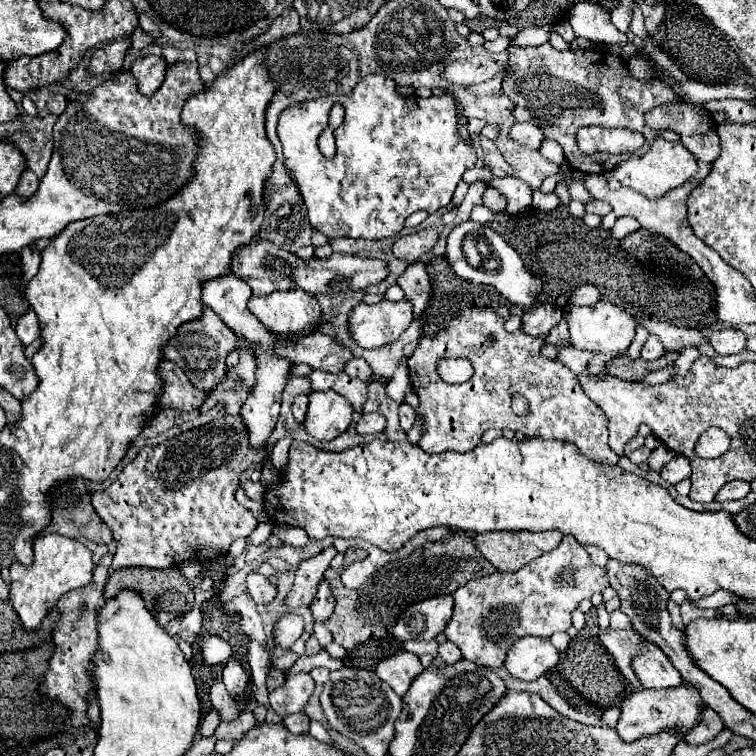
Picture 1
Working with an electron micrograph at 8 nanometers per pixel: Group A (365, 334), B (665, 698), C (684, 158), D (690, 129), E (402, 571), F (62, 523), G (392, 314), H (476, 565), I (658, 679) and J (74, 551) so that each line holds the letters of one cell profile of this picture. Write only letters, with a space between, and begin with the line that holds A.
A G
B
C
D
E H
F
I
J

